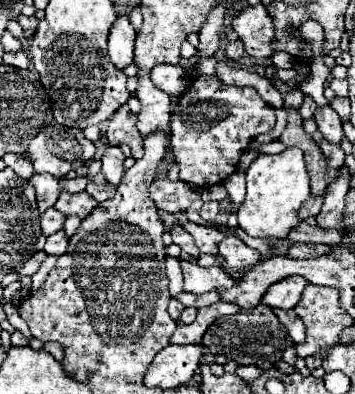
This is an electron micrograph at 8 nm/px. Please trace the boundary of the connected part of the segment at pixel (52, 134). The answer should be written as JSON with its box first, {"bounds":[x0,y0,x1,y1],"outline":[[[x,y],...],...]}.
{"bounds":[26,126,96,178],"outline":[[[46,126],[26,152],[36,172],[48,172],[54,178],[62,178],[70,170],[76,170],[92,160],[96,144],[84,136],[82,130],[68,126]]]}

